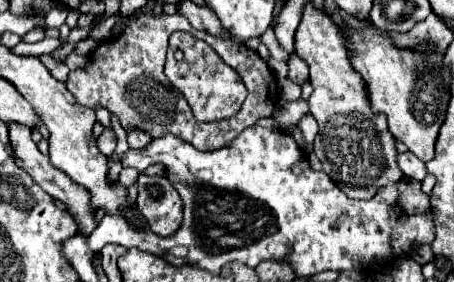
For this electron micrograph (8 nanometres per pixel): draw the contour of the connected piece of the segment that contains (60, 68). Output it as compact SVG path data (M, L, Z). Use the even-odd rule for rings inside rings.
M41 54L39 56L39 60L43 60L43 64L49 68L49 72L57 78L57 80L61 80L61 82L65 82L65 78L67 78L67 72L69 72L69 68L63 64L63 62L59 62L59 60L55 60L51 54Z

